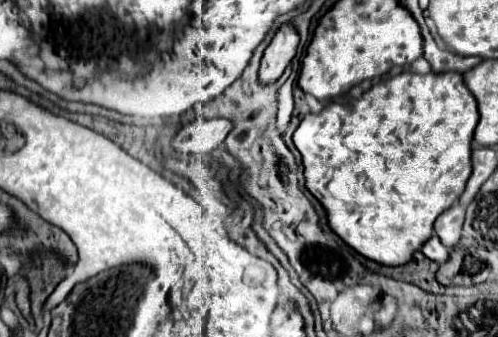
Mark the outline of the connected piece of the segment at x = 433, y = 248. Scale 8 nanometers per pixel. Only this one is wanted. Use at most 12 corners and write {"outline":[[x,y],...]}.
{"outline":[[435,236],[423,244],[429,260],[445,264],[449,258],[447,248]]}

